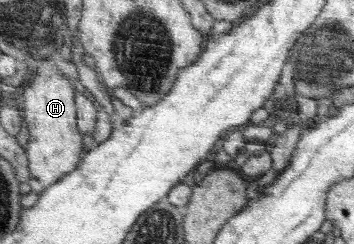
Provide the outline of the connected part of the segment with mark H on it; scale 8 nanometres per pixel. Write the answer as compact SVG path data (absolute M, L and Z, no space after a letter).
M49 59L39 62L38 71L32 74L24 85L23 99L26 103L23 112L31 134L31 139L26 148L31 160L31 179L29 184L32 186L32 191L37 192L40 196L51 186L62 181L67 174L78 169L86 154L84 152L84 133L79 127L77 92L80 89L81 87L78 83L64 78L62 70L54 62L50 62Z

